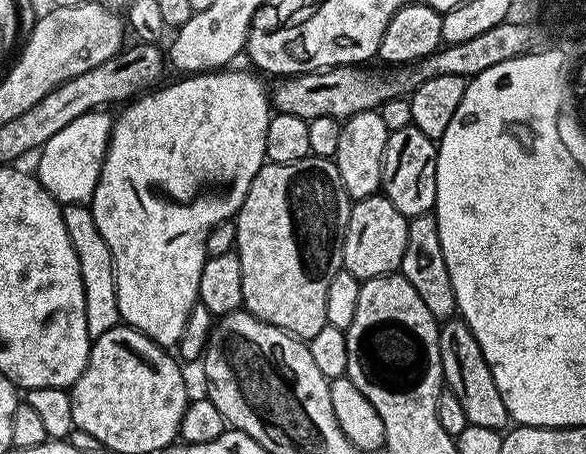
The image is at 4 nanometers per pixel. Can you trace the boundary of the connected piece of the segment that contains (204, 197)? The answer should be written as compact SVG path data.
M217 69L211 73L197 73L180 77L177 78L180 79L177 83L165 82L131 100L123 108L124 113L115 118L112 126L112 139L108 143L108 152L100 170L98 185L90 200L94 225L98 225L98 233L102 233L106 245L110 245L112 261L116 264L116 292L118 293L118 309L121 320L127 326L138 329L165 349L177 346L182 329L190 317L190 309L195 307L198 302L198 281L202 281L202 269L208 259L208 250L206 249L208 232L214 229L214 225L232 219L239 213L242 201L246 201L246 193L250 189L258 169L262 169L266 162L266 135L270 118L269 88L267 91L263 83L265 80L251 70L248 70L249 72L232 70Z

